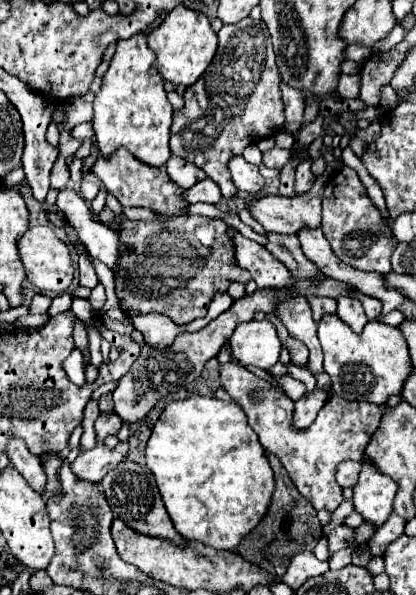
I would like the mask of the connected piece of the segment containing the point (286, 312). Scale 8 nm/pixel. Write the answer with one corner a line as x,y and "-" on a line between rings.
291,296
285,300
285,304
281,304
275,310
275,314
283,320
289,334
295,340
301,340
309,348
309,364
307,364
309,372
313,372
313,374
325,372
323,352
321,352
319,340
317,340
317,324
311,316
311,308
307,304
307,298

